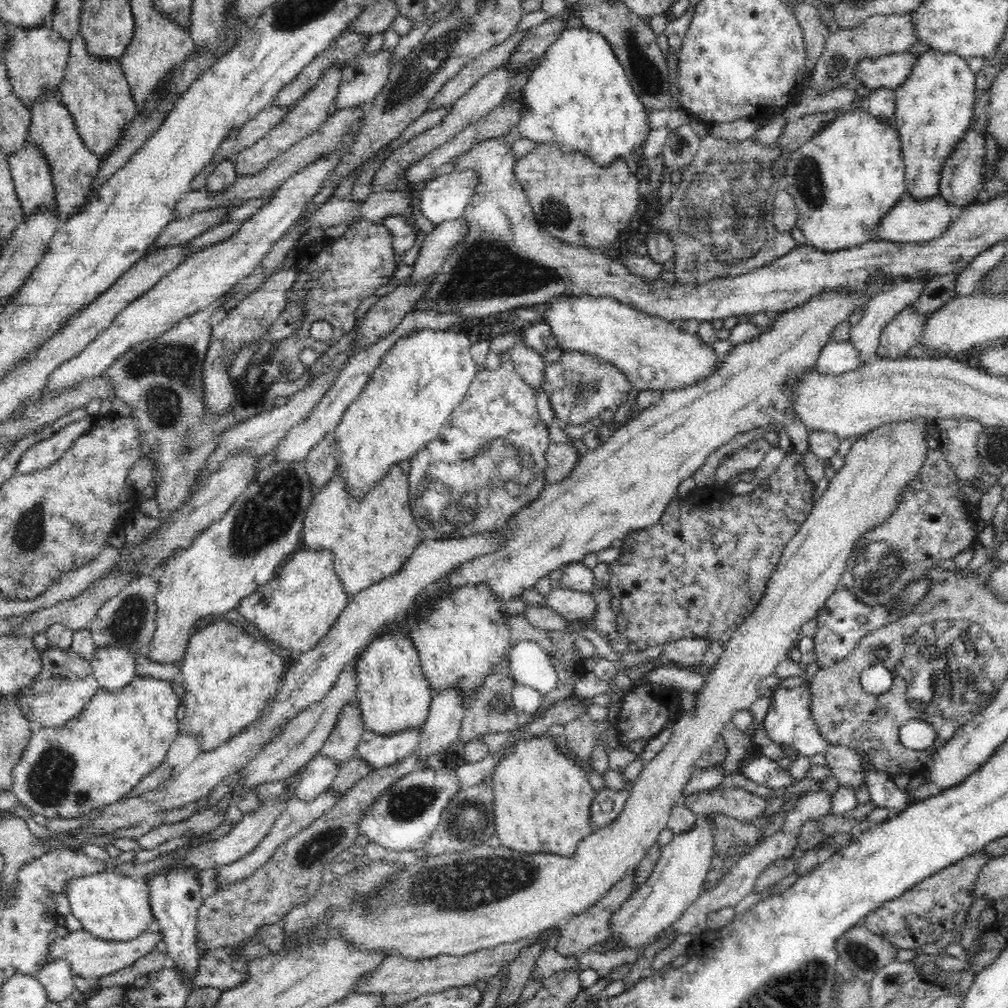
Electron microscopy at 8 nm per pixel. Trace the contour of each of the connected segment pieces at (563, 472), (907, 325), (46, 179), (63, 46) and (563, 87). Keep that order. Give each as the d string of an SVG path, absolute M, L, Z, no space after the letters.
M570 442L550 443L545 450L546 485L555 484L570 476L572 469L578 464L582 454L577 454L575 446Z
M911 307L894 316L882 329L878 356L892 360L904 359L906 352L921 342L927 316L918 315Z
M29 142L7 161L24 215L42 207L56 211L56 189L50 165L39 147Z
M11 27L10 40L6 42L6 55L3 56L3 61L7 65L13 90L20 101L31 108L46 91L59 94L69 57L69 42L53 28Z
M570 23L568 28L564 28L564 32L560 34L560 38L544 51L544 54L541 55L540 62L538 62L536 68L532 70L532 74L530 74L530 78L528 78L528 83L526 83L525 87L521 90L520 97L527 105L527 109L522 109L519 114L517 125L514 128L515 135L518 135L520 138L524 137L528 140L532 140L537 144L556 143L564 152L582 152L590 156L590 158L594 159L594 161L600 165L613 163L613 160L616 159L624 159L624 161L627 162L627 158L632 155L636 155L636 158L639 159L644 144L652 131L652 128L650 128L647 123L646 106L644 106L644 104L640 102L638 96L636 96L630 81L628 81L628 77L626 77L626 72L620 65L620 62L618 61L613 49L610 47L610 44L598 34L598 32L586 29L577 23Z

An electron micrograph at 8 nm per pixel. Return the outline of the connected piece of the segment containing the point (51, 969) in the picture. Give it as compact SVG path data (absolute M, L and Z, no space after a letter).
M68 960L48 961L36 976L46 988L48 999L57 1004L68 999L74 992L74 977Z

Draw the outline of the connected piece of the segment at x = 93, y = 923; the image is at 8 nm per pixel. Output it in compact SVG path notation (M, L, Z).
M106 869L88 876L71 878L65 884L63 893L68 897L71 913L80 920L83 929L102 939L132 940L144 930L156 927L147 884L140 880L132 880Z

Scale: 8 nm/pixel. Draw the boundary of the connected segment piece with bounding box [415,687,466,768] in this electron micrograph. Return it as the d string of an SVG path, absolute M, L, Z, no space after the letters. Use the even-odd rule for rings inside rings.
M448 687L432 693L429 715L422 726L420 744L415 751L421 760L421 768L426 767L431 756L448 750L458 740L465 705L462 691L458 689Z

